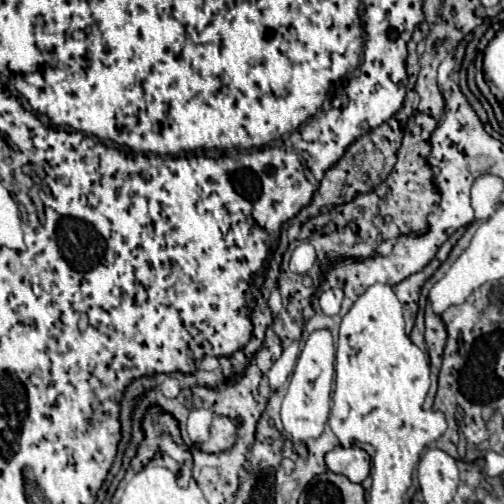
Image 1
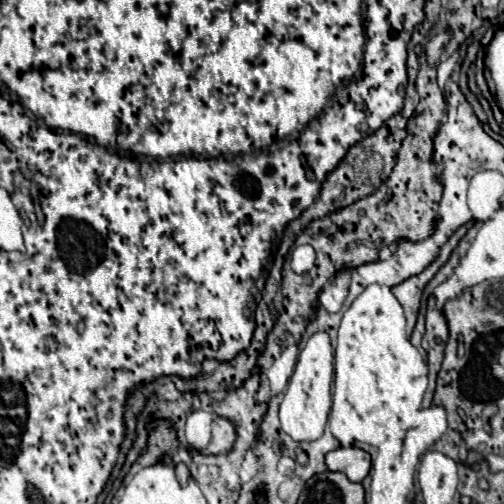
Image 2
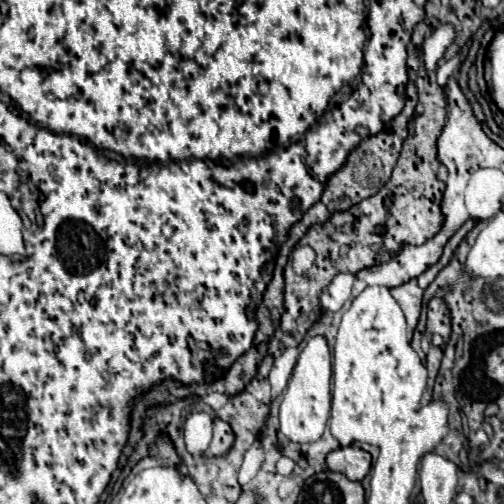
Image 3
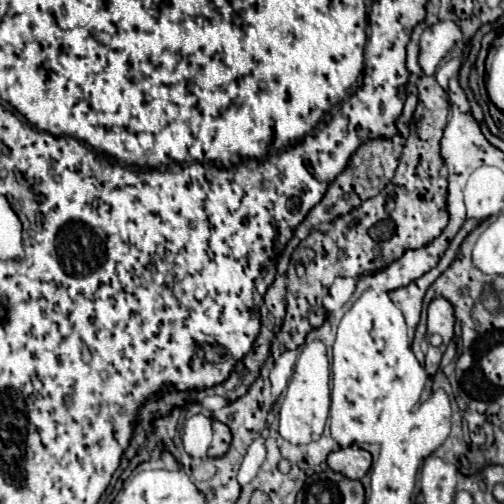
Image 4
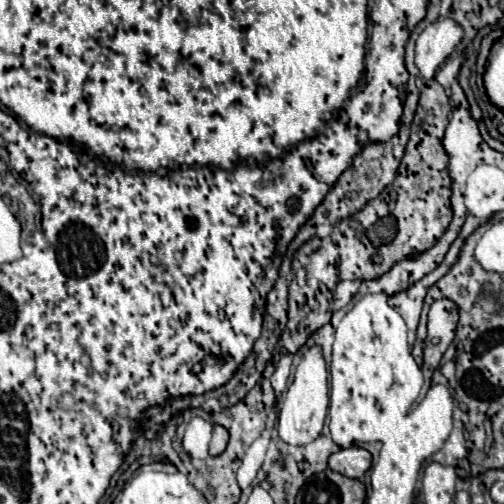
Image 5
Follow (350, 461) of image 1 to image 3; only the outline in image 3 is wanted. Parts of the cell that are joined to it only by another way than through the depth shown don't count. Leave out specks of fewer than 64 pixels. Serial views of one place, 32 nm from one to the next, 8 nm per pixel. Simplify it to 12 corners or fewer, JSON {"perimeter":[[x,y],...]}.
{"perimeter":[[358,446],[338,448],[326,456],[334,472],[362,480],[370,454]]}

